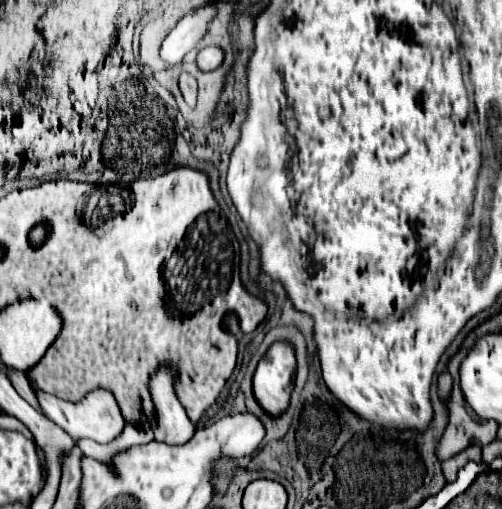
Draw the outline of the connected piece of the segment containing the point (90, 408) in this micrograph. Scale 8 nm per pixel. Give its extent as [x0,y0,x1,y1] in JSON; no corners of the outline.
[38,390,124,444]

